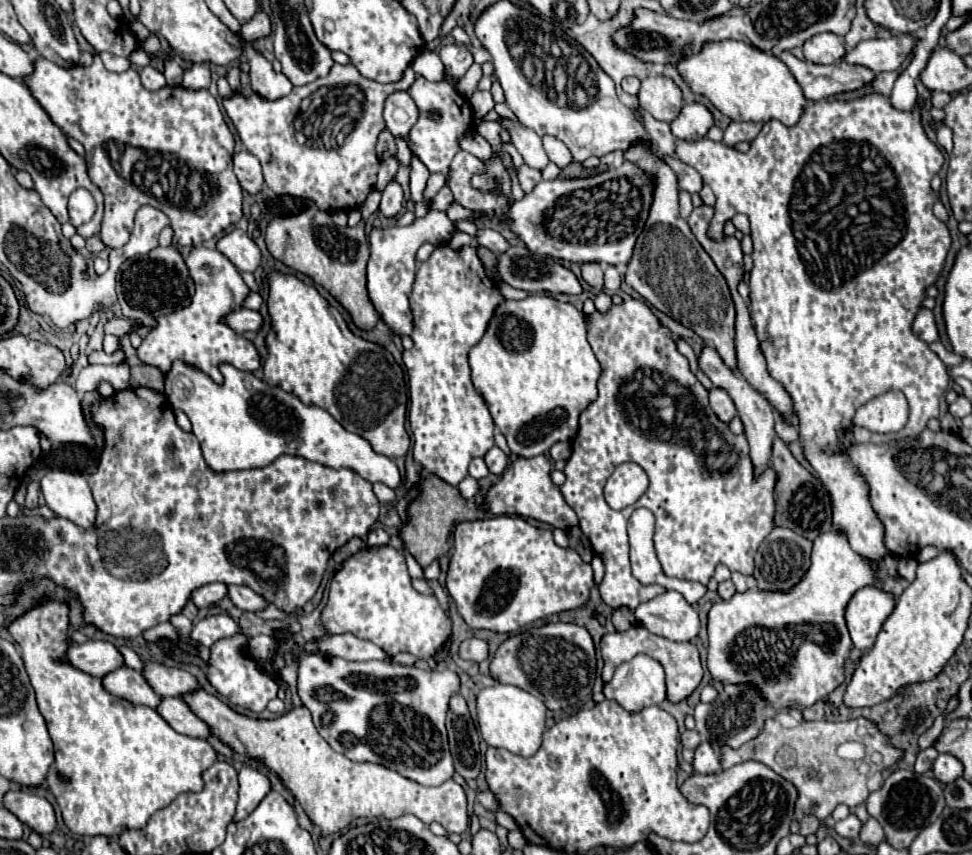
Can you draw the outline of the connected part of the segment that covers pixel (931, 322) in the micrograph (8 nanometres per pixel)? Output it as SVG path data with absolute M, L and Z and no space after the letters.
M921 309L913 321L913 333L917 337L921 337L927 343L939 341L939 333L937 333L937 323L935 323L935 315L931 309Z

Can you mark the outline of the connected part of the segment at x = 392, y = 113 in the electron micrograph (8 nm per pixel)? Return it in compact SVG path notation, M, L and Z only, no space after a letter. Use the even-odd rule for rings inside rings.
M395 91L393 95L387 97L383 115L391 135L409 141L409 131L419 119L419 109L405 91Z

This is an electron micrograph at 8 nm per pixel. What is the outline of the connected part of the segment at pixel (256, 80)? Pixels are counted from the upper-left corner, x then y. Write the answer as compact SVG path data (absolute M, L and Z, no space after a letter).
M243 45L243 47L247 53L247 59L249 59L249 65L251 65L249 75L251 75L253 91L259 97L269 99L269 101L275 101L279 97L289 95L289 91L293 89L291 81L283 73L275 73L271 63L261 53L257 53L251 45Z

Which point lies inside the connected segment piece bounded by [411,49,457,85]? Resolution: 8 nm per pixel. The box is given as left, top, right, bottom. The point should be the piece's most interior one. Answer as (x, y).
(426, 64)

